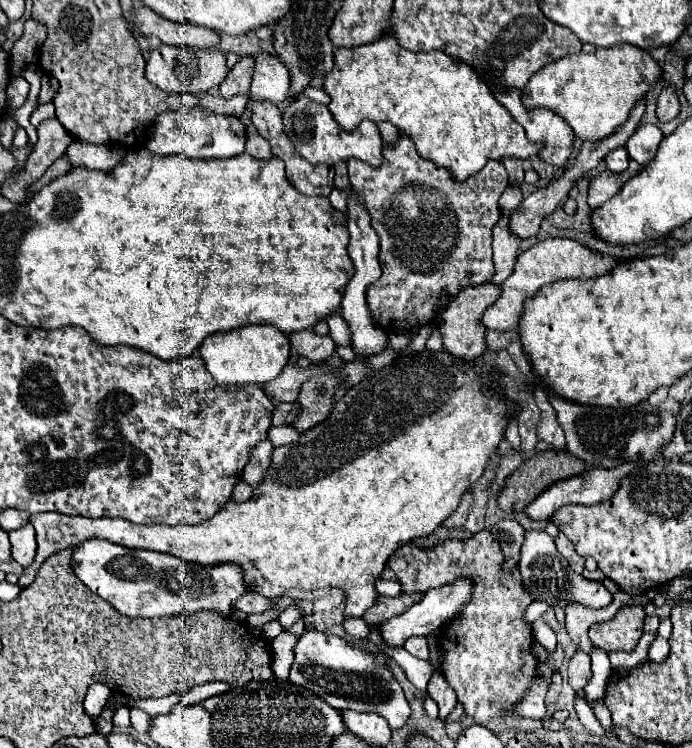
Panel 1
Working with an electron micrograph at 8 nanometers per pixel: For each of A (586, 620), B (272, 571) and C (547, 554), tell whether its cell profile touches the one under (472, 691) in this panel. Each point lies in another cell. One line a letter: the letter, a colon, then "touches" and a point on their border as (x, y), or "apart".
A: apart
B: touches (396, 550)
C: touches (523, 583)

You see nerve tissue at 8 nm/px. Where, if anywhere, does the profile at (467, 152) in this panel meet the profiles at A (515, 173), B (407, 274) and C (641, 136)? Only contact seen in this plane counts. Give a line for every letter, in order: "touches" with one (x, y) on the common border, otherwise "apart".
A: touches (511, 157)
B: touches (441, 165)
C: apart

